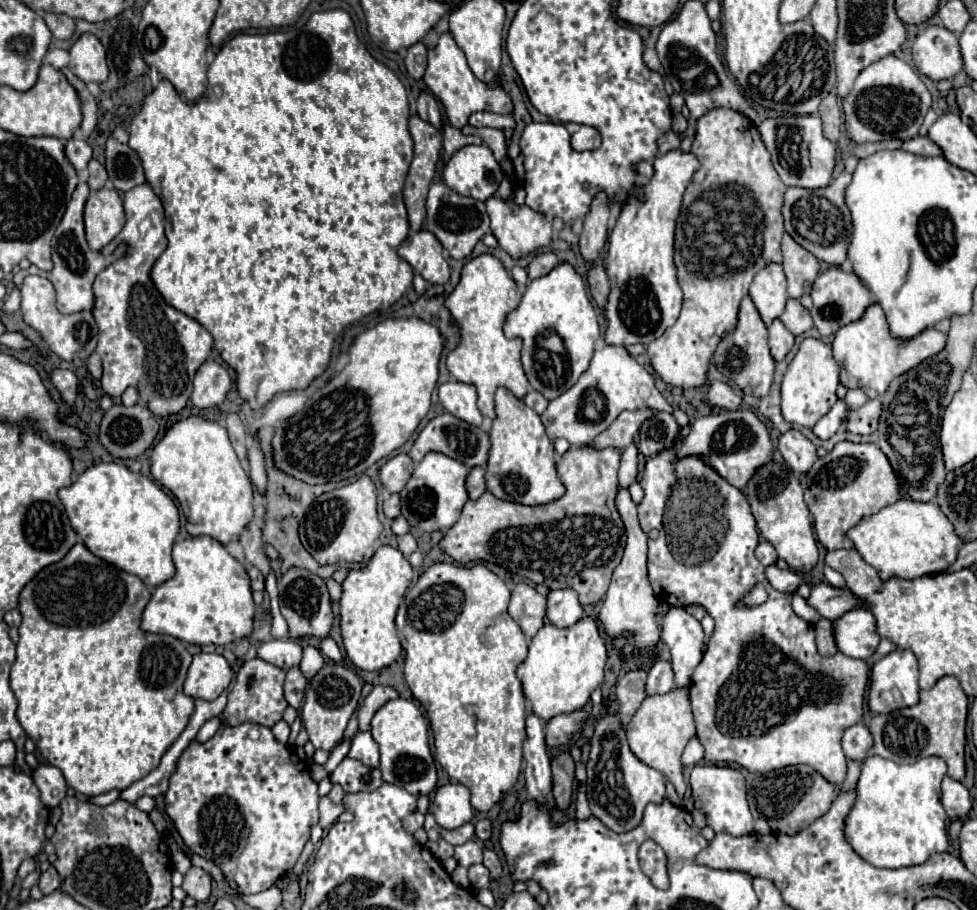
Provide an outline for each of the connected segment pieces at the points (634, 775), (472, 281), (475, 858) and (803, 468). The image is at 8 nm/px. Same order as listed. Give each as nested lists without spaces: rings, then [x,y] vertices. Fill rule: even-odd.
[[[616,699],[608,703],[608,715],[596,725],[592,751],[586,765],[588,781],[586,781],[586,797],[592,809],[592,815],[600,819],[608,829],[614,833],[626,833],[640,825],[644,807],[648,803],[662,803],[664,801],[664,775],[660,771],[640,763],[636,755],[632,755],[626,731],[622,729],[620,721],[616,719]],[[622,771],[622,783],[620,783]]]
[[[480,255],[468,261],[462,269],[460,283],[446,299],[446,307],[452,311],[456,319],[462,341],[460,345],[448,355],[446,367],[460,383],[470,383],[478,391],[478,409],[484,417],[494,419],[494,393],[498,387],[506,387],[518,399],[522,399],[530,391],[530,383],[522,371],[520,363],[520,349],[522,343],[518,339],[504,337],[504,323],[510,311],[520,305],[522,293],[514,279],[508,275],[500,259],[494,255]]]
[[[468,841],[468,843],[460,845],[460,847],[456,847],[454,859],[462,867],[470,867],[474,863],[482,863],[482,845],[476,843],[476,841]]]
[[[790,429],[780,437],[778,451],[794,473],[806,473],[818,459],[816,447],[798,429]]]

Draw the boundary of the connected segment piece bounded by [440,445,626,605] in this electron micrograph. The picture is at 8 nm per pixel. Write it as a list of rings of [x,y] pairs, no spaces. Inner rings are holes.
[[[590,445],[570,447],[556,465],[558,475],[566,485],[566,493],[560,499],[548,505],[526,507],[520,503],[496,499],[490,491],[486,491],[480,499],[468,501],[464,505],[460,519],[452,525],[452,529],[446,531],[446,535],[440,541],[440,547],[456,563],[466,565],[470,561],[490,561],[514,575],[520,575],[522,579],[530,579],[536,585],[542,583],[550,589],[570,587],[578,593],[582,605],[598,603],[608,591],[612,571],[620,563],[626,543],[626,531],[614,505],[618,493],[618,467],[620,451],[614,447],[606,449],[594,449]]]

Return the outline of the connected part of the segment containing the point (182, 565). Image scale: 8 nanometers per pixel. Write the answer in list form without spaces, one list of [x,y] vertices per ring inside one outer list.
[[[192,537],[174,543],[172,559],[176,565],[176,573],[166,583],[158,585],[152,599],[148,601],[140,627],[146,633],[162,633],[172,635],[184,643],[192,645],[230,645],[248,631],[252,631],[252,611],[256,611],[252,591],[250,591],[250,579],[246,575],[246,567],[238,563],[222,543],[218,543],[212,537]]]

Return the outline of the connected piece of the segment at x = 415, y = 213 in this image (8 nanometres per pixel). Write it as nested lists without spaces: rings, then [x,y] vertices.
[[[418,115],[410,119],[410,135],[414,139],[414,161],[410,163],[404,183],[404,203],[408,209],[410,231],[422,229],[426,217],[426,193],[436,175],[442,151],[442,137],[432,125],[424,123]]]

